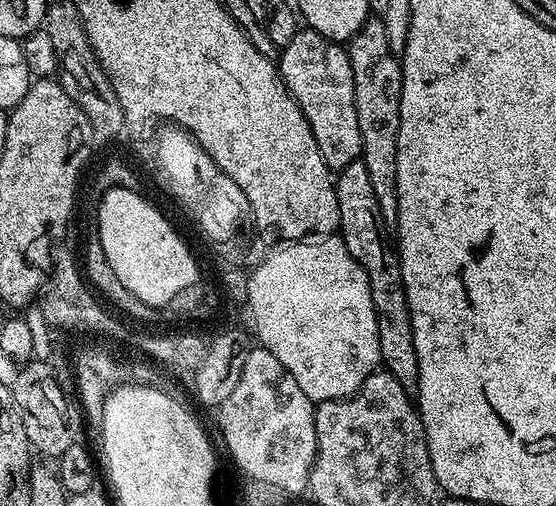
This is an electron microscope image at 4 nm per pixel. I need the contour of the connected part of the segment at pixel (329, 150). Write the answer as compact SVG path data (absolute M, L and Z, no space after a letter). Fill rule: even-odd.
M301 28L297 36L282 47L277 65L287 91L295 97L313 132L313 140L317 140L317 148L321 148L327 169L338 172L360 161L363 153L361 128L357 124L353 68L346 49L340 43L321 36L316 30Z

